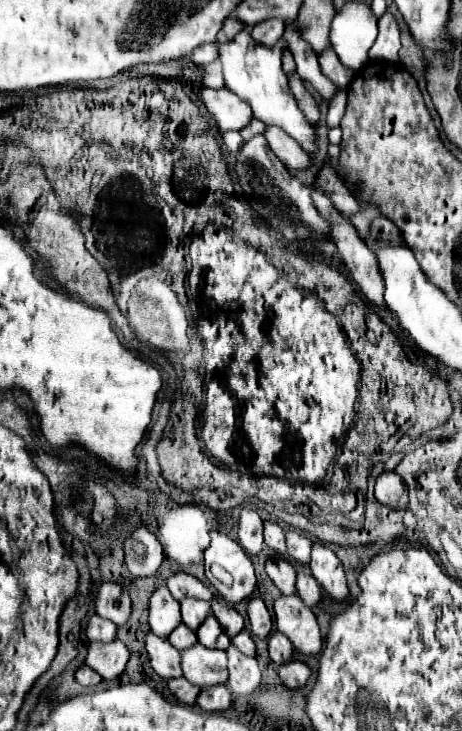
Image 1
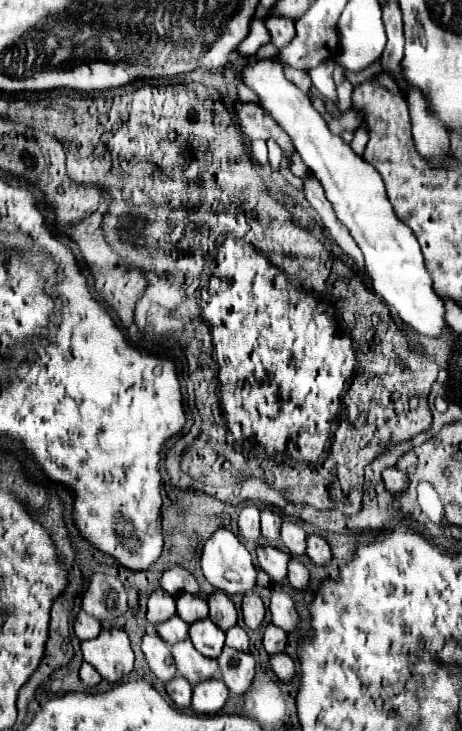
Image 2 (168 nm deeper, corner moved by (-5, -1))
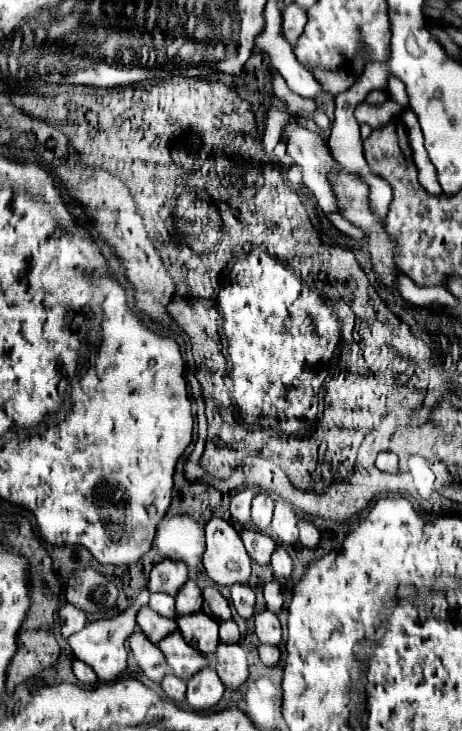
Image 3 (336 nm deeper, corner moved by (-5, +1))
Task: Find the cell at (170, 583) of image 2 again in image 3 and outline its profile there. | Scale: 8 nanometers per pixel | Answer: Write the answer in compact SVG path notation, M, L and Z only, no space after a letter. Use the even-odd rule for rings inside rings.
M165 559L157 563L149 575L149 591L153 593L161 591L175 595L185 583L187 583L187 567L183 565L183 561L175 559Z

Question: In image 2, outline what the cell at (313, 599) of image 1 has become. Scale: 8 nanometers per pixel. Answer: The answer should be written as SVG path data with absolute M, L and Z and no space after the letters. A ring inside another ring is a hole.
M289 559L289 563L287 563L287 579L293 585L293 589L303 591L309 585L309 571L301 561Z

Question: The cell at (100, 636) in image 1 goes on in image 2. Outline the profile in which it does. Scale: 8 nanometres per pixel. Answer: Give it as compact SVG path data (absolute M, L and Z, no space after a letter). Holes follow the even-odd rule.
M79 611L77 617L75 617L73 631L75 631L75 635L77 635L81 641L83 641L83 639L95 639L95 635L99 635L99 631L101 631L101 623L99 623L95 617L87 615L85 611Z

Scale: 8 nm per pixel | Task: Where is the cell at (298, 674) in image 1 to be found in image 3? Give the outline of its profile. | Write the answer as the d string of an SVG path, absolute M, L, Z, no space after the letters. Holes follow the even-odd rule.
M259 645L259 657L267 667L275 667L281 659L281 651L279 647L271 647L271 645Z

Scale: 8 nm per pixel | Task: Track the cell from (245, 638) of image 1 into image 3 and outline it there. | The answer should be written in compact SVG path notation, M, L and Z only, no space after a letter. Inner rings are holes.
M235 621L219 623L219 641L221 643L239 643L239 627Z

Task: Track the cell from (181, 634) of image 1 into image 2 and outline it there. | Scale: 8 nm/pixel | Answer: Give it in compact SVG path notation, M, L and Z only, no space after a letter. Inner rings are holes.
M173 615L167 623L159 623L159 627L153 627L153 631L169 645L175 645L175 643L187 639L187 629L189 629L189 625L183 623L183 619L179 619L179 615Z

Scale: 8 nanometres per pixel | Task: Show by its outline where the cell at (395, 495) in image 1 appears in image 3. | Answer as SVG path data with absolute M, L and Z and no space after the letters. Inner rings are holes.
M379 453L379 457L376 458L375 465L377 469L389 473L398 473L398 457L395 453Z

